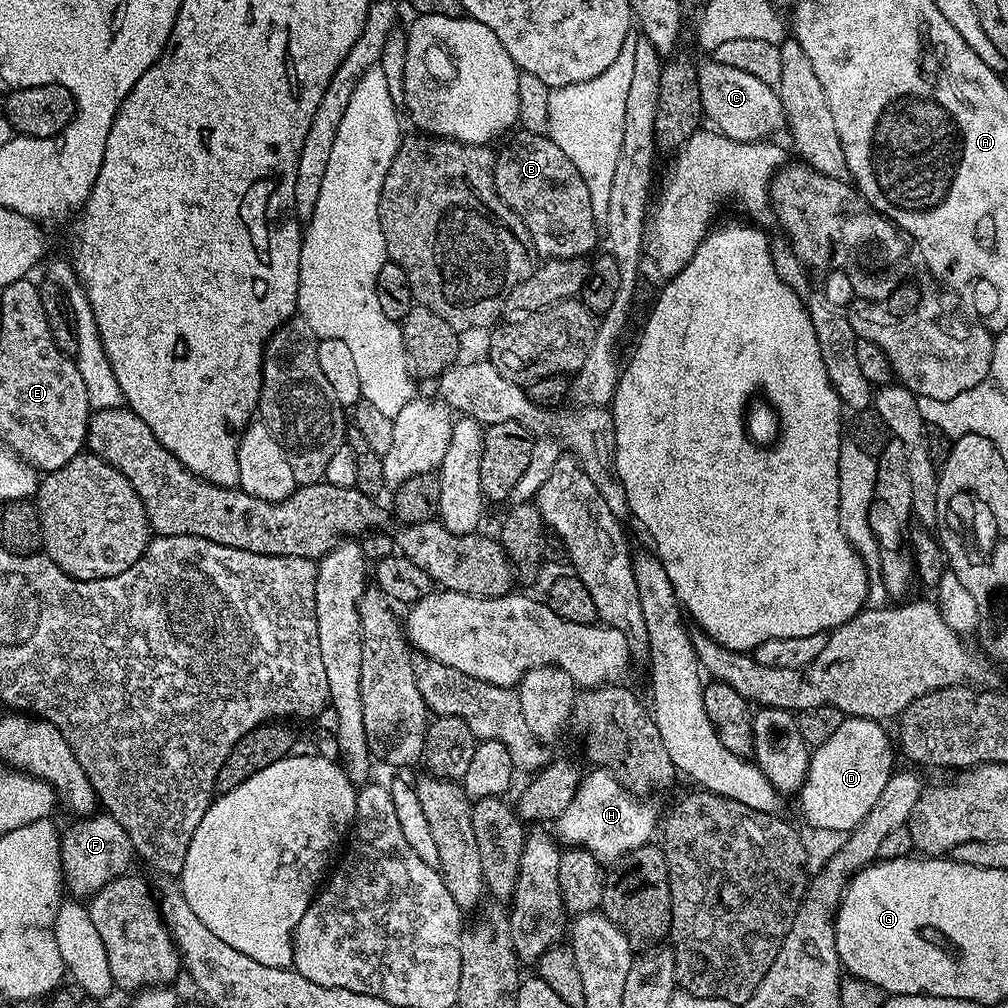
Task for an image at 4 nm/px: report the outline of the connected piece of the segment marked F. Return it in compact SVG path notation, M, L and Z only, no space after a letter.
M93 814L73 819L68 829L63 829L60 837L60 870L62 884L73 897L91 898L111 880L125 875L134 861L130 834L114 822L107 814Z

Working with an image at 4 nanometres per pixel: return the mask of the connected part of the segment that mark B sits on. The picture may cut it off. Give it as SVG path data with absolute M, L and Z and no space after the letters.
M523 130L517 133L504 149L496 152L496 164L492 168L494 182L502 202L506 202L506 206L510 206L510 210L522 218L526 230L530 230L537 257L544 260L575 260L587 257L587 252L595 253L598 221L592 209L588 184L584 176L578 174L578 166L566 158L564 151L547 134Z

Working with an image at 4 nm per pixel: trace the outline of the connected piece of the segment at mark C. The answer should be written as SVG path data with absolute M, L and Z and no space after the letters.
M708 58L699 61L696 77L707 123L709 120L712 123L709 125L726 138L734 138L743 144L754 144L767 141L775 137L772 136L775 132L786 128L779 91L773 85L754 78L754 74L746 74L746 70L738 70L715 58Z

